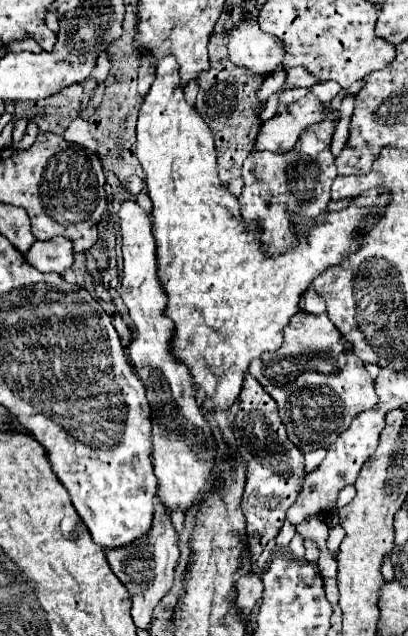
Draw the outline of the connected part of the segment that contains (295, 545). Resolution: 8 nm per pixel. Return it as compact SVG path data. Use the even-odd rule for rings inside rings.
M296 534L288 546L288 552L292 554L292 558L302 560L304 558L304 538L300 534Z

